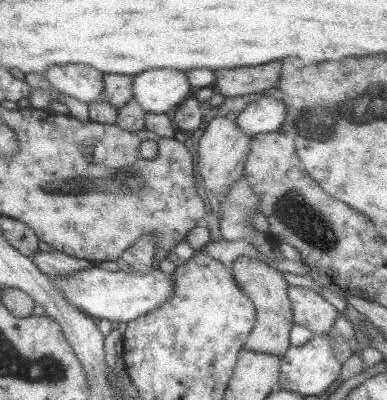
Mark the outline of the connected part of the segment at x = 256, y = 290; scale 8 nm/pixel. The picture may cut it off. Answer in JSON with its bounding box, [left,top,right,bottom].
[232,257,293,356]

